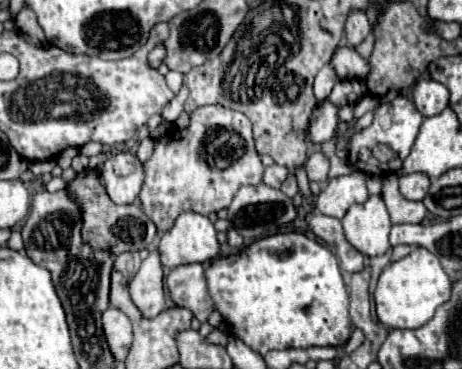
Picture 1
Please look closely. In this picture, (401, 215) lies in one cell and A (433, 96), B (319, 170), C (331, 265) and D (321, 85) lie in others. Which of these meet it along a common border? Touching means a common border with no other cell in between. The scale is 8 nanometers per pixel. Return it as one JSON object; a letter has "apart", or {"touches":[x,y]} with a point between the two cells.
{"A":"apart","B":"apart","C":"apart","D":"apart"}

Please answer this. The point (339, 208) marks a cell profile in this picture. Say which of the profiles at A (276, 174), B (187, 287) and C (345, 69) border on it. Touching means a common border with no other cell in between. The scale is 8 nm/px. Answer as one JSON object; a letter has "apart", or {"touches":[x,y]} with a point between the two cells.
{"A":"apart","B":"apart","C":"apart"}

